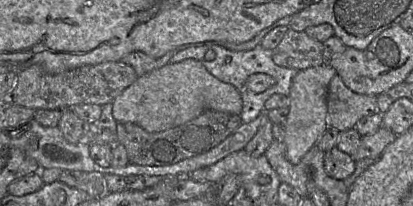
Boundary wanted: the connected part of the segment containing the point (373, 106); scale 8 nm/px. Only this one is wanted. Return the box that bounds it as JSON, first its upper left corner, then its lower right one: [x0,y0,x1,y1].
[328,75,380,134]

